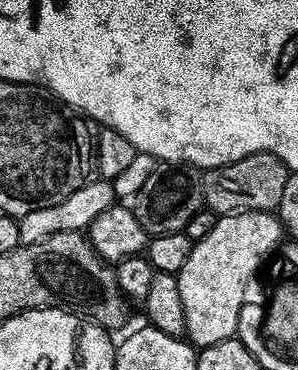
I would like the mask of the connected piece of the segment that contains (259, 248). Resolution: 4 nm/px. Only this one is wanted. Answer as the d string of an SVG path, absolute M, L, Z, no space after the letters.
M231 212L218 215L215 226L211 226L211 234L194 243L191 254L187 254L187 262L183 262L183 266L175 273L179 282L179 299L183 302L185 336L188 343L202 349L237 336L239 314L247 299L245 291L248 290L253 275L260 270L261 263L263 268L267 258L278 251L282 240L281 222L273 212Z

